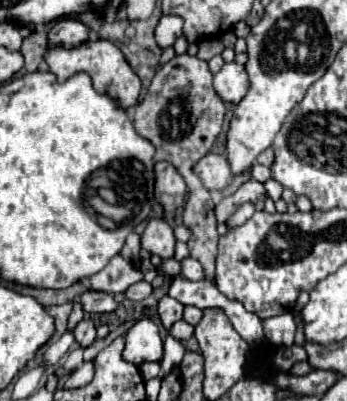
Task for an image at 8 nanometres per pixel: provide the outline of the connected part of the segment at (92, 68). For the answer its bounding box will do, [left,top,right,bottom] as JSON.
[46,39,140,109]

